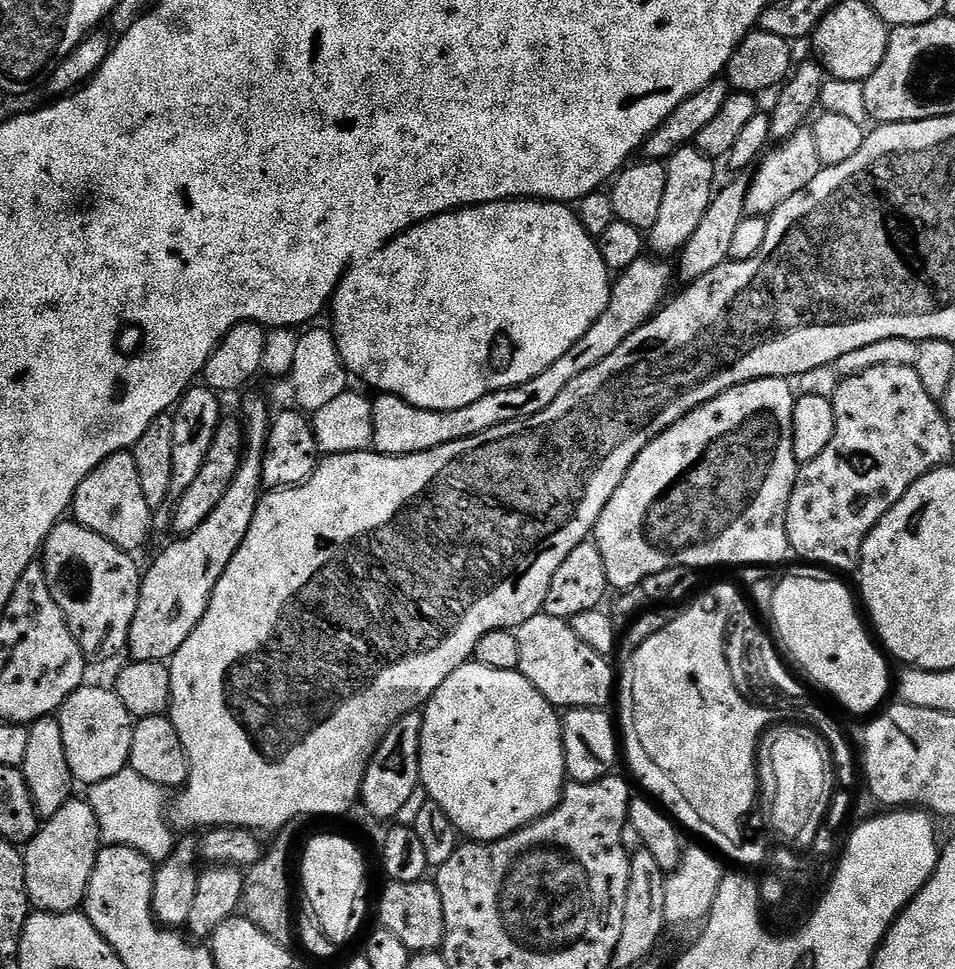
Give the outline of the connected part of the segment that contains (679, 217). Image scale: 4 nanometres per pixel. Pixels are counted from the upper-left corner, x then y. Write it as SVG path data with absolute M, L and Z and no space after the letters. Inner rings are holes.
M695 146L680 148L675 154L668 157L666 161L666 191L662 197L658 222L654 222L654 226L647 229L646 232L647 247L651 251L653 248L656 251L653 253L657 257L675 257L684 249L686 242L690 242L694 230L698 230L702 217L706 215L706 210L712 201L714 189L717 187L716 168L712 164L715 163Z

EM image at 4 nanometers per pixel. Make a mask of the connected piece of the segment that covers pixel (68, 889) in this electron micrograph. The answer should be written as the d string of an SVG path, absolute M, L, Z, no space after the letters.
M87 799L67 800L58 814L47 817L30 843L23 845L28 903L42 912L75 912L83 905L90 874L102 841L94 810Z

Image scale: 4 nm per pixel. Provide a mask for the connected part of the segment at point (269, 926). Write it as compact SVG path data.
M295 823L280 829L272 845L267 845L265 854L253 868L247 869L239 911L245 920L254 922L258 930L270 934L274 942L291 945L294 940L294 908L292 892L288 889L288 840L296 836Z

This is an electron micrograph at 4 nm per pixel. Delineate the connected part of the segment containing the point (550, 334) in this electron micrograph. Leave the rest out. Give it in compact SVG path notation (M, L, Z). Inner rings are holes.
M531 198L499 200L489 204L475 204L473 208L461 208L455 212L443 212L441 216L432 216L412 228L405 230L401 236L395 236L380 252L370 258L359 261L345 272L336 293L332 295L330 329L337 344L341 362L353 377L361 376L366 383L380 394L397 396L410 402L415 408L425 408L435 412L458 410L478 402L491 392L506 390L530 378L538 378L542 370L554 366L606 310L612 297L614 280L608 271L606 262L602 262L599 243L582 226L575 211L564 202L545 202Z

